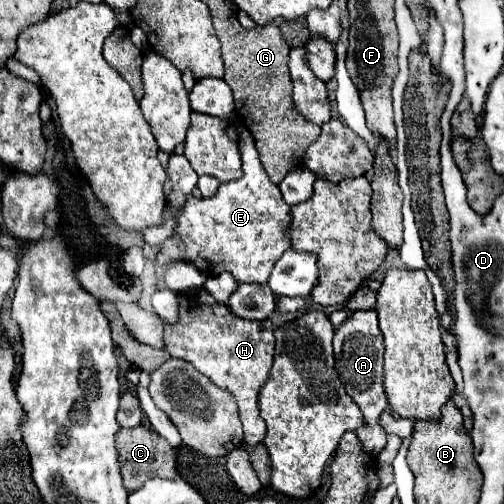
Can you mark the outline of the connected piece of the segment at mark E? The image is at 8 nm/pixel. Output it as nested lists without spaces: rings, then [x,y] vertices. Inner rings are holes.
[[[238,127],[238,133],[240,133],[240,141],[242,141],[244,177],[240,181],[222,183],[216,191],[216,195],[210,199],[190,197],[184,211],[180,215],[176,215],[178,227],[176,227],[174,237],[168,239],[158,251],[158,263],[168,265],[168,263],[184,261],[184,263],[192,263],[208,277],[216,277],[218,273],[230,271],[238,283],[266,283],[274,263],[288,249],[288,239],[286,239],[284,229],[288,227],[288,209],[290,207],[282,199],[280,189],[268,179],[268,173],[264,171],[264,167],[258,159],[252,133],[244,127]]]

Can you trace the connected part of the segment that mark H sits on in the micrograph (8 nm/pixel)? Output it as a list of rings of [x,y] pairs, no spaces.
[[[188,289],[180,293],[180,319],[172,329],[166,325],[164,343],[166,351],[176,357],[192,363],[200,373],[210,377],[218,387],[230,391],[236,397],[240,409],[240,421],[244,425],[244,443],[256,447],[264,435],[266,425],[260,417],[260,409],[256,405],[256,395],[262,383],[268,379],[276,337],[272,331],[272,321],[240,321],[228,313],[226,305],[216,305],[204,289]]]

